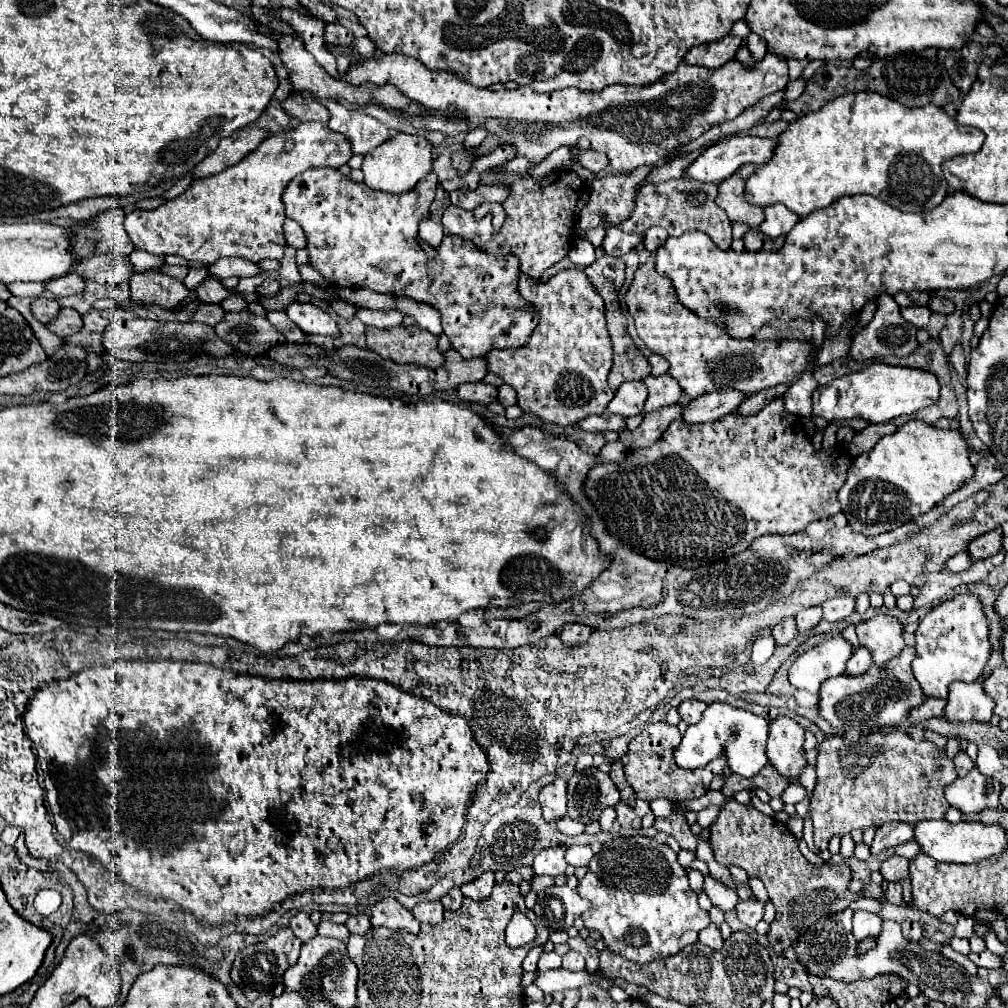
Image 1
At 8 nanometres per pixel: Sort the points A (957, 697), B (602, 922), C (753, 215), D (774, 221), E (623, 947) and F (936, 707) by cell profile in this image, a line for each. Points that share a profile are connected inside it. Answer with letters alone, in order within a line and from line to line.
A
B E
C
D
F

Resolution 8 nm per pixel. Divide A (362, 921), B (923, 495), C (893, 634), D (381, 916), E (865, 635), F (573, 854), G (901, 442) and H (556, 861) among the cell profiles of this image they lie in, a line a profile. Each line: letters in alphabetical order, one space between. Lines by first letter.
A
B G
C E
D
F
H

